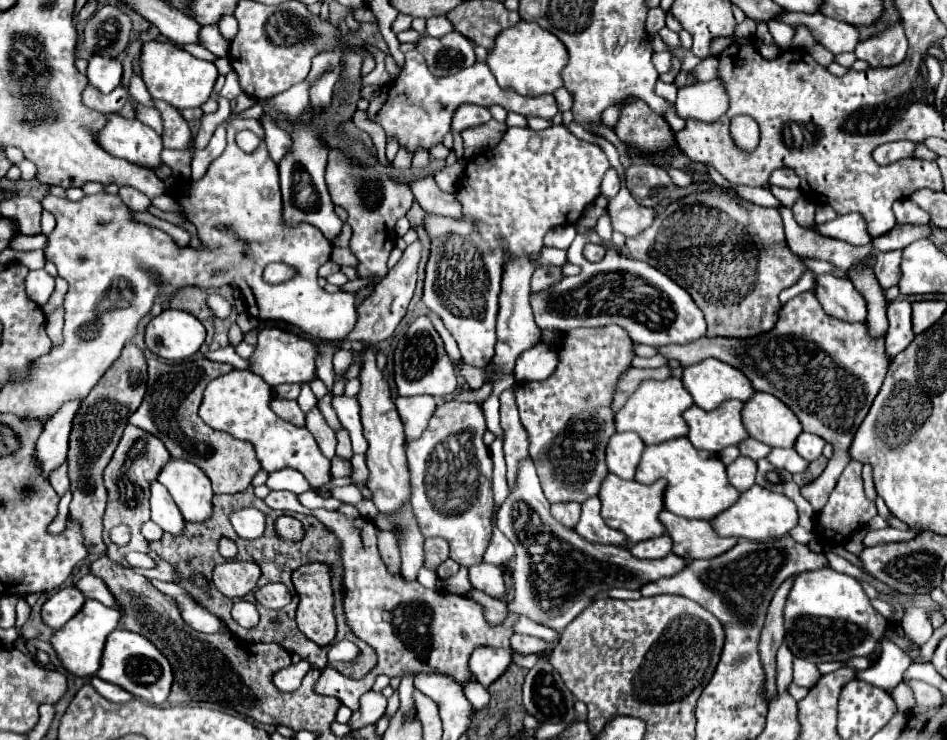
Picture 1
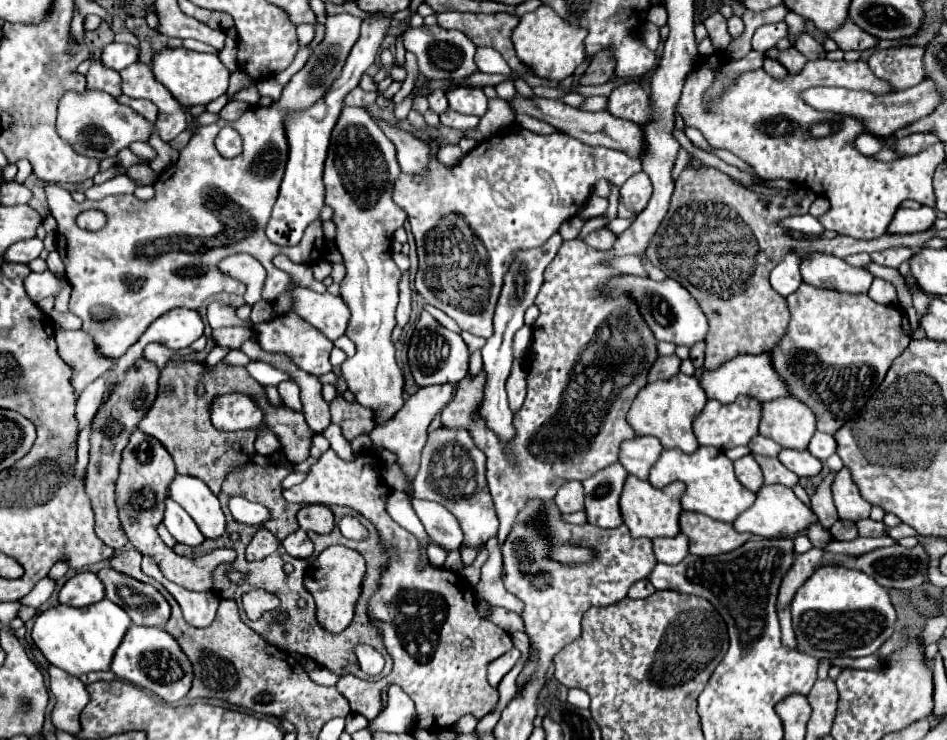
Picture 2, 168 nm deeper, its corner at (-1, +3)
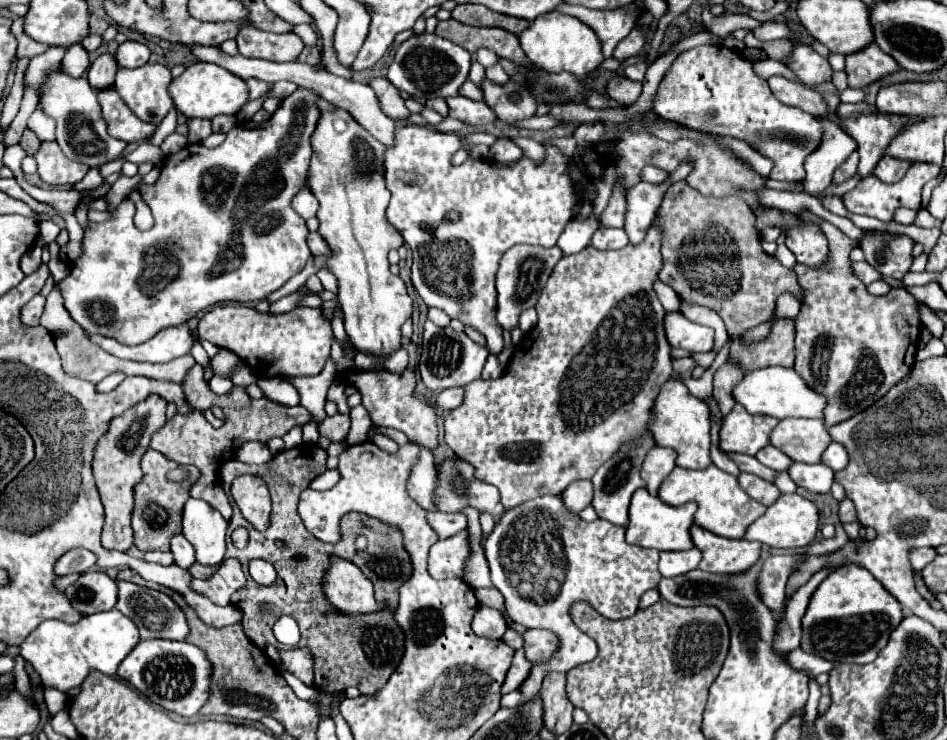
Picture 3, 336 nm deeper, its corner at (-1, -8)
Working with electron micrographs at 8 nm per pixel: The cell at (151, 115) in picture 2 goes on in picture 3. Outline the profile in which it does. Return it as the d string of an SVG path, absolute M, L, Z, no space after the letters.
M115 89L111 91L101 91L97 93L101 109L103 109L103 119L107 121L107 127L111 135L117 139L129 141L129 143L139 143L147 139L149 135L155 133L157 125L141 121L121 99L115 95Z

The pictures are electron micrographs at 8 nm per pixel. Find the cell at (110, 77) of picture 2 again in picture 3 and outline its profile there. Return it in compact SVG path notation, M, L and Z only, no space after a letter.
M101 55L93 61L93 65L87 71L87 79L93 91L105 91L109 87L113 87L115 83L115 73L117 73L117 63L115 57L111 55Z

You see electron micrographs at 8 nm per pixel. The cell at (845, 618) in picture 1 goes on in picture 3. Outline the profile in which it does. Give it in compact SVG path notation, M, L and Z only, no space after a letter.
M843 565L831 573L813 593L803 615L801 649L831 663L871 663L887 645L889 635L901 623L899 601L863 567Z

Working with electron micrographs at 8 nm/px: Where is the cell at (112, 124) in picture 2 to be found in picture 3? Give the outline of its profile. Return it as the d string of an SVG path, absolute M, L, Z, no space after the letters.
M55 71L43 85L39 103L43 105L43 111L57 121L57 141L63 155L67 155L69 159L97 169L121 157L121 153L125 151L127 143L121 139L113 139L107 133L107 123L101 115L99 101L95 97L95 91L91 91L87 79L73 79L61 71Z

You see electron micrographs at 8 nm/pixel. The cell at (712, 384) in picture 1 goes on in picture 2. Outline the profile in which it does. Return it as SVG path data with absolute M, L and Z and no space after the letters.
M767 354L735 356L733 360L725 362L719 370L713 370L713 372L707 370L703 374L701 386L703 386L705 394L707 394L707 398L715 398L715 400L719 400L723 404L731 404L741 394L757 398L759 402L769 402L769 400L775 400L775 398L791 396L789 384L785 380L781 380L779 372L775 372L775 368L771 364L771 356L767 356Z

